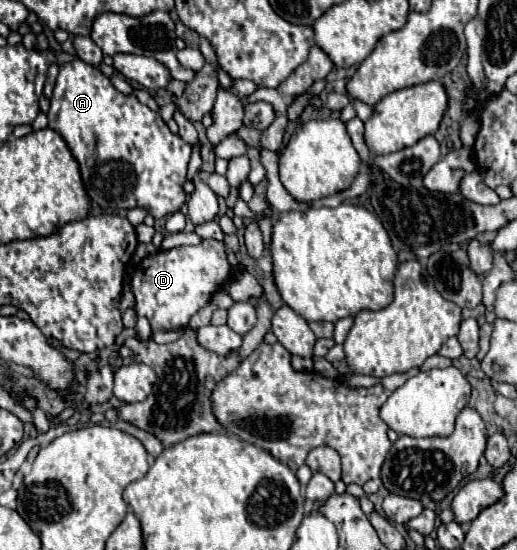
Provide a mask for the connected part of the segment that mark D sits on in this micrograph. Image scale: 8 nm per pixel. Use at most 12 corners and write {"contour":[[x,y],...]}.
{"contour":[[225,244],[159,250],[131,276],[137,316],[181,330],[231,278]]}

